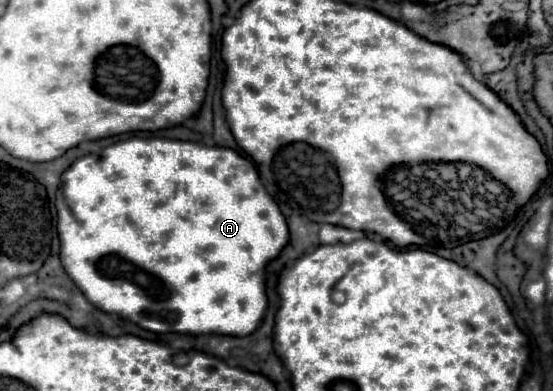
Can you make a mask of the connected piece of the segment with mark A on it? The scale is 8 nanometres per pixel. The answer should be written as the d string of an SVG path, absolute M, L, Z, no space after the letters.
M131 137L119 141L101 151L101 155L85 155L77 159L69 171L61 175L61 185L56 193L57 231L61 239L61 265L67 275L71 269L73 283L83 291L83 295L101 311L117 313L125 319L131 319L139 327L153 333L187 333L187 335L251 335L263 321L267 311L267 293L265 293L265 267L269 261L277 259L289 243L289 227L281 215L277 203L269 197L259 181L259 173L251 159L239 155L227 147L207 147L193 141L175 141L163 137Z

